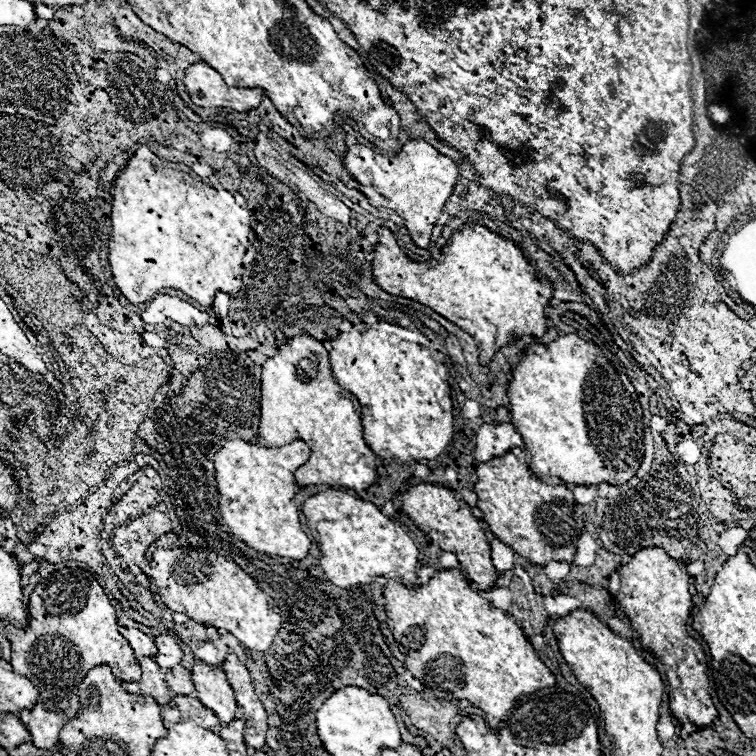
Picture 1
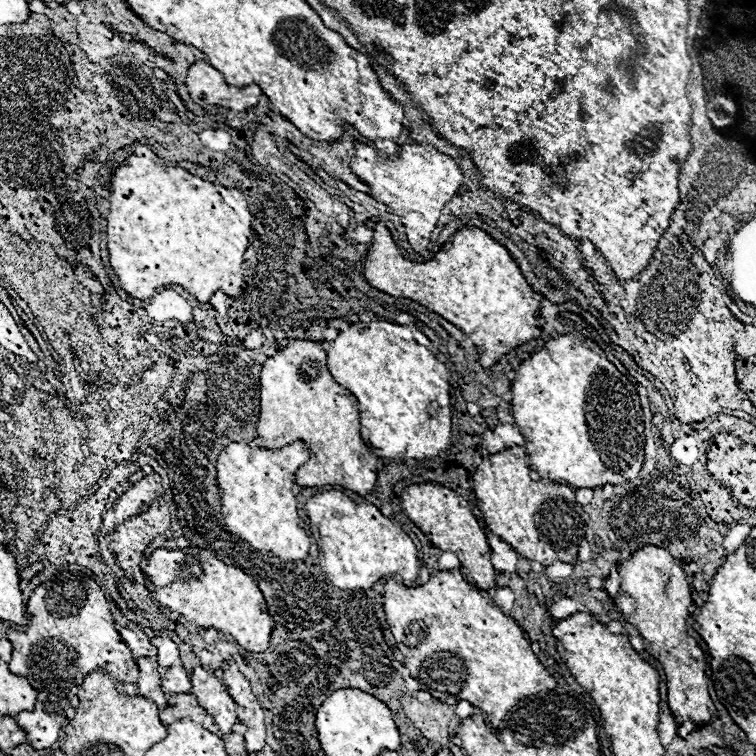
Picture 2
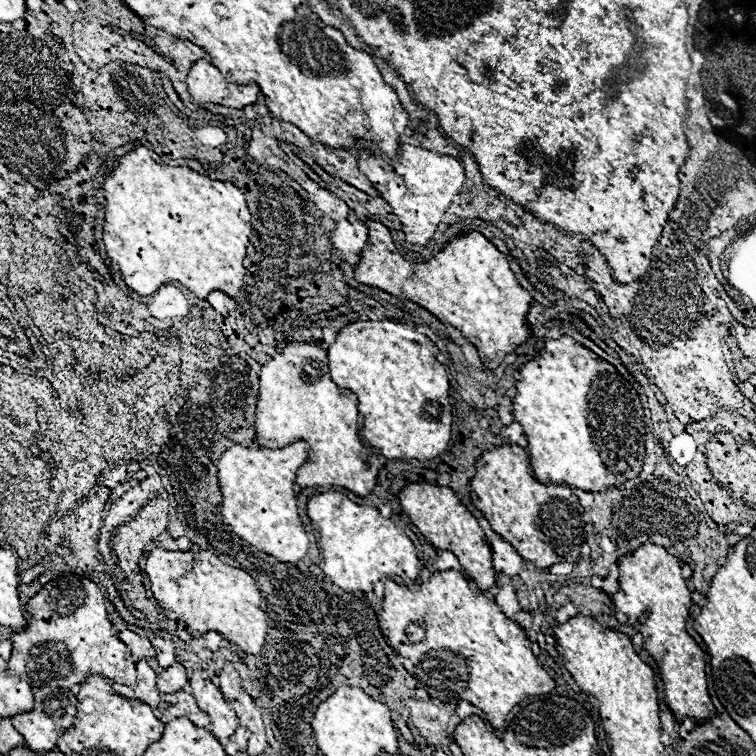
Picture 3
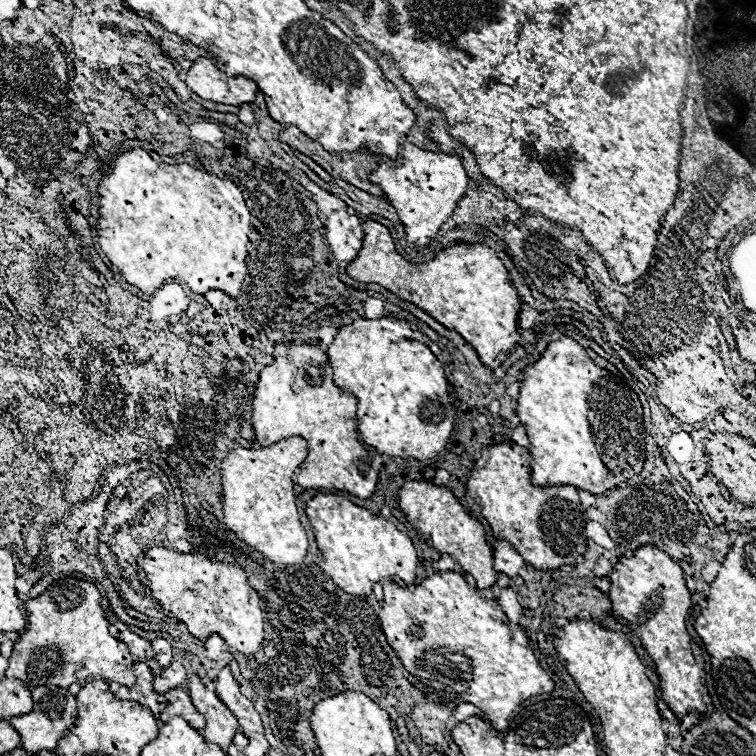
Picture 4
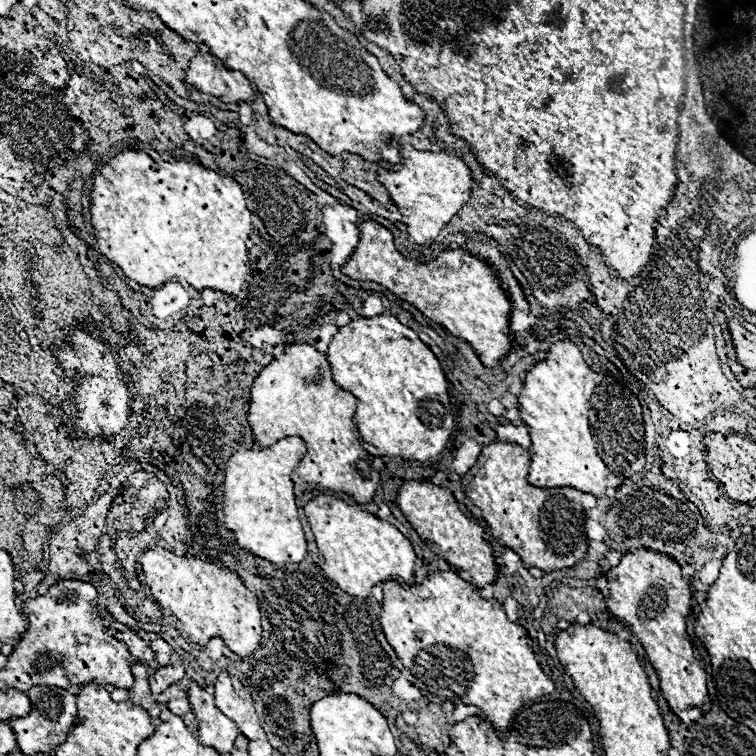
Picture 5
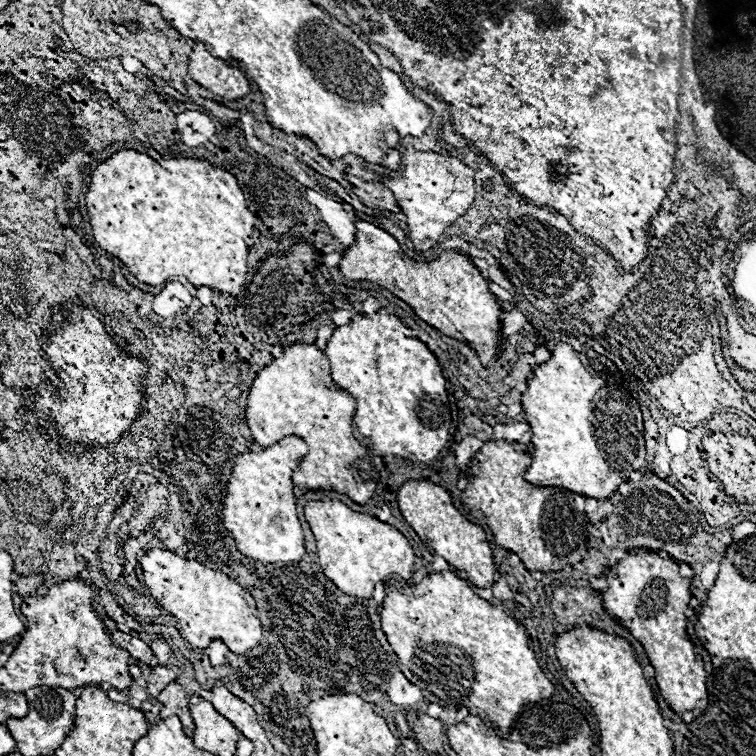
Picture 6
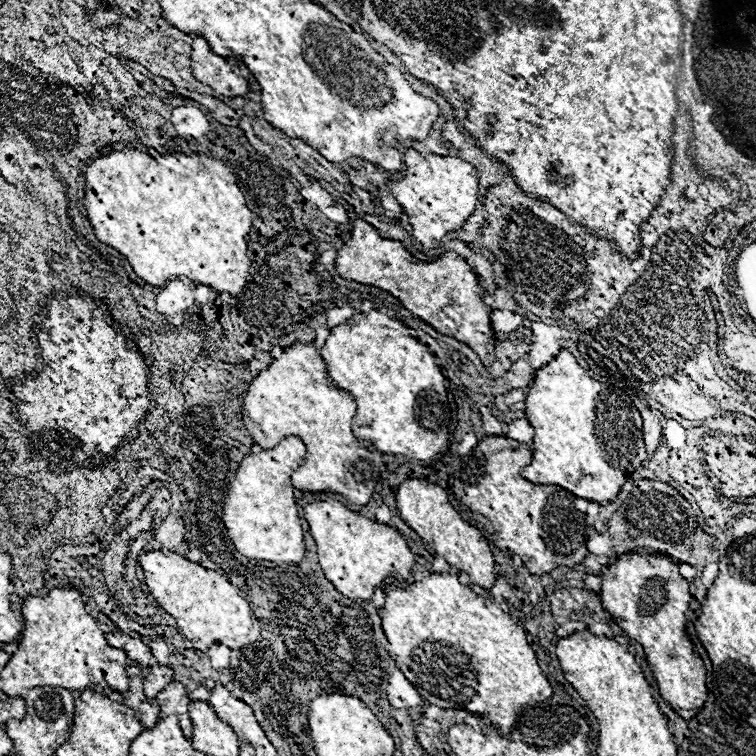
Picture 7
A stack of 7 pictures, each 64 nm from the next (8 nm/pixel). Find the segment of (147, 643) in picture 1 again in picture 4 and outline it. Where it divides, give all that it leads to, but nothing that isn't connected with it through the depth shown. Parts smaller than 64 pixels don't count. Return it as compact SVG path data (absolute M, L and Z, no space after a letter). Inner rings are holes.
M116 630L116 634L112 634L112 636L124 640L124 644L128 644L128 648L130 648L132 656L136 656L136 660L144 660L146 662L146 660L154 658L154 650L152 650L150 642L144 640L144 638L140 638L138 634L134 634L130 630L124 630L124 632Z

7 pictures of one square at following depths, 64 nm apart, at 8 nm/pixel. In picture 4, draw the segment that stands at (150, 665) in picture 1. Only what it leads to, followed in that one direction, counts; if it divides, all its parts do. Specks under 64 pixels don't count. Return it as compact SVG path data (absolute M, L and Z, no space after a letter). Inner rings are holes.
M136 662L134 664L134 676L136 676L134 688L112 684L110 686L112 694L116 694L116 698L122 698L122 700L136 700L136 702L144 704L146 708L150 708L154 714L162 712L166 706L158 702L158 692L154 690L154 674L152 674L152 670L144 662Z

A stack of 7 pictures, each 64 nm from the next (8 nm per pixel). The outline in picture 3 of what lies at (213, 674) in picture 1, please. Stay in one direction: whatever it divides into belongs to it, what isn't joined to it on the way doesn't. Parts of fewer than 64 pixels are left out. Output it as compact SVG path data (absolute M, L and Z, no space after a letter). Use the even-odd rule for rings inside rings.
M194 670L190 674L190 692L196 698L198 708L204 708L204 712L208 712L210 722L212 722L210 732L214 736L220 736L220 742L224 744L238 726L238 716L234 708L224 698L218 684L202 676L202 670Z

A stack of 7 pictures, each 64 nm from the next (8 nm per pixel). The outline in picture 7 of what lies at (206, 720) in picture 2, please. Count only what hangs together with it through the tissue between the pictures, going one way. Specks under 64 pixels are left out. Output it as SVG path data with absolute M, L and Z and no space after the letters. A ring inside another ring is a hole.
M172 680L156 698L154 698L158 704L160 704L160 713L164 713L166 716L175 714L180 720L180 726L184 728L184 736L192 736L192 720L188 716L188 694L184 690L184 686L176 680Z

